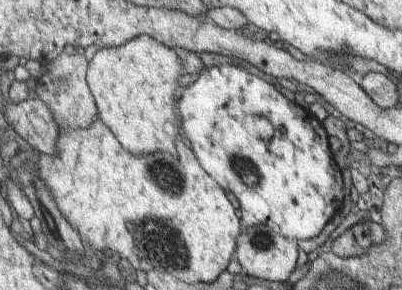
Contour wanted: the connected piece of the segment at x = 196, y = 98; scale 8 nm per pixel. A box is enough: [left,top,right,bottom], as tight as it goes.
[180,65,349,239]

